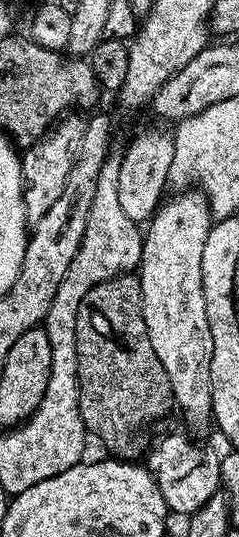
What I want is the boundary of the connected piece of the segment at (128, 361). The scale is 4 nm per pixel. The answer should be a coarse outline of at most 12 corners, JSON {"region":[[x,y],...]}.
{"region":[[137,274],[76,313],[80,417],[111,456],[174,407]]}

